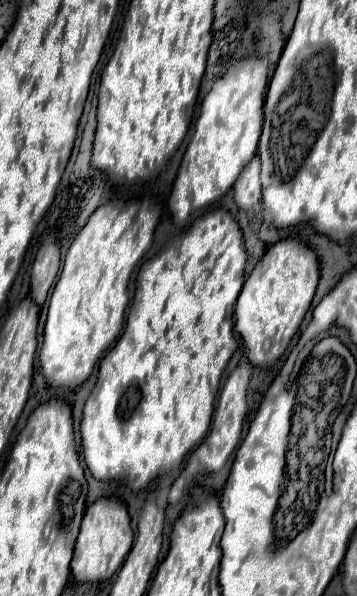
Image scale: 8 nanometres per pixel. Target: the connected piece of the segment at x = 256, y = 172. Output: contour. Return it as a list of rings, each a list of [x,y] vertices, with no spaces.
[[[256,156],[234,184],[234,200],[240,210],[250,210],[260,200],[260,158]]]

